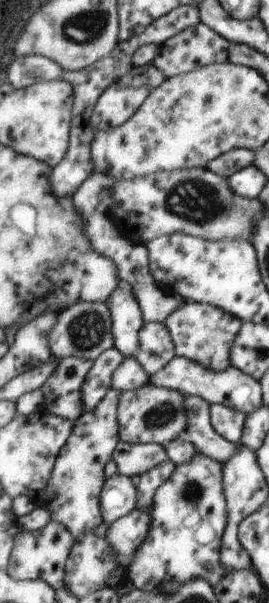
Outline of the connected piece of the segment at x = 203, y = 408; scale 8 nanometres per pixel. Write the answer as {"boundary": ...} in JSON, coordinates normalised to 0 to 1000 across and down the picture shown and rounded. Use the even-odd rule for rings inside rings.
{"boundary":[[[691,658],[691,688],[706,688],[706,708],[669,725],[691,735],[714,735],[736,748],[736,755],[766,755],[810,768],[848,768],[877,748],[892,745],[892,735],[870,738],[862,731],[840,731],[825,721],[803,718],[803,711],[781,701],[781,668],[751,658]]]}

